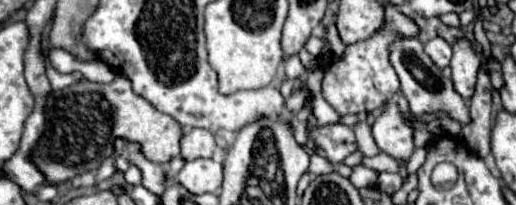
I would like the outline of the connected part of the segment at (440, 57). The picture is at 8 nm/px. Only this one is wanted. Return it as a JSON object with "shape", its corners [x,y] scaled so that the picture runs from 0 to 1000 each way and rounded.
{"shape":[[[843,180],[843,190],[835,190],[835,200],[828,200],[824,210],[824,259],[839,288],[839,307],[847,317],[847,327],[866,327],[870,317],[870,298],[874,298],[874,220],[862,200],[862,190],[855,190],[855,180]]]}

